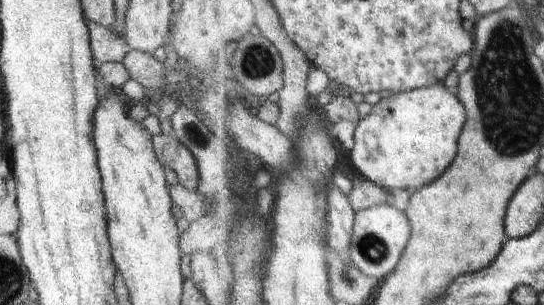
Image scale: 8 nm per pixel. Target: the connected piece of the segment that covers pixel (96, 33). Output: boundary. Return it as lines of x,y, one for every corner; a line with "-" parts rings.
86,20
93,58
105,62
120,62
131,51
124,37
118,37
110,29

